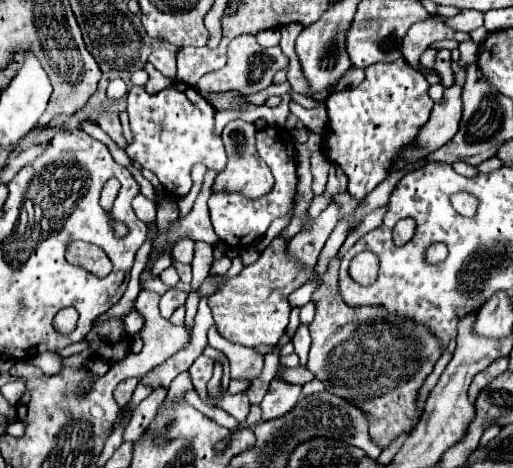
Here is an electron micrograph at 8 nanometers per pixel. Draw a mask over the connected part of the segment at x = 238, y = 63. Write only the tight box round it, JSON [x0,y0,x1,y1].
[195,34,287,96]

